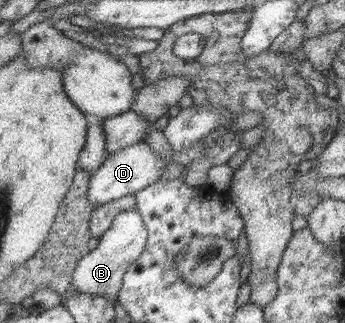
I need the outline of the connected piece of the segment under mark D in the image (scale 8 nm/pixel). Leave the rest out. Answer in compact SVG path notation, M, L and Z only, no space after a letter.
M144 140L116 153L110 153L107 157L107 160L90 178L88 201L92 204L104 205L134 195L150 186L150 184L160 181L164 167L172 164L168 161L168 156L154 154L149 144Z

